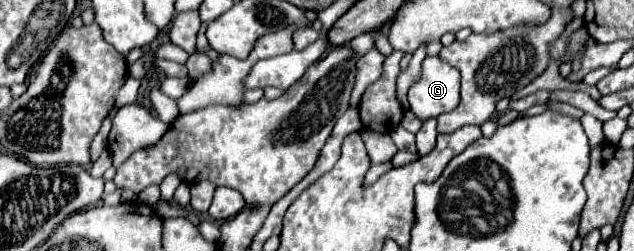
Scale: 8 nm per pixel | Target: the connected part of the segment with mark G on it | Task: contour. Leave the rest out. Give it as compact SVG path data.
M425 57L421 77L409 87L411 111L421 119L437 117L459 101L459 71L439 57Z

